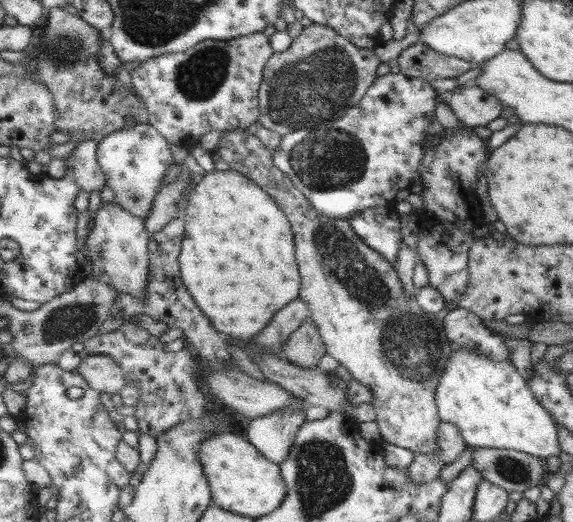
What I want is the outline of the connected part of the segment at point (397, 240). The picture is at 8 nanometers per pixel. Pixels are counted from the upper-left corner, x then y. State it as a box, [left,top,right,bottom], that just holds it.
[347,207,404,268]

